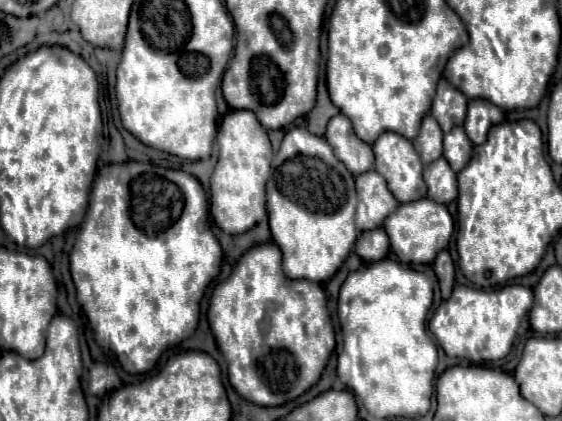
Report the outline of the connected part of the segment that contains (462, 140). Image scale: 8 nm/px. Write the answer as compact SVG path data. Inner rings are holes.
M453 127L443 137L443 149L445 149L445 159L451 163L451 169L461 171L471 157L473 143L467 139L463 127Z

